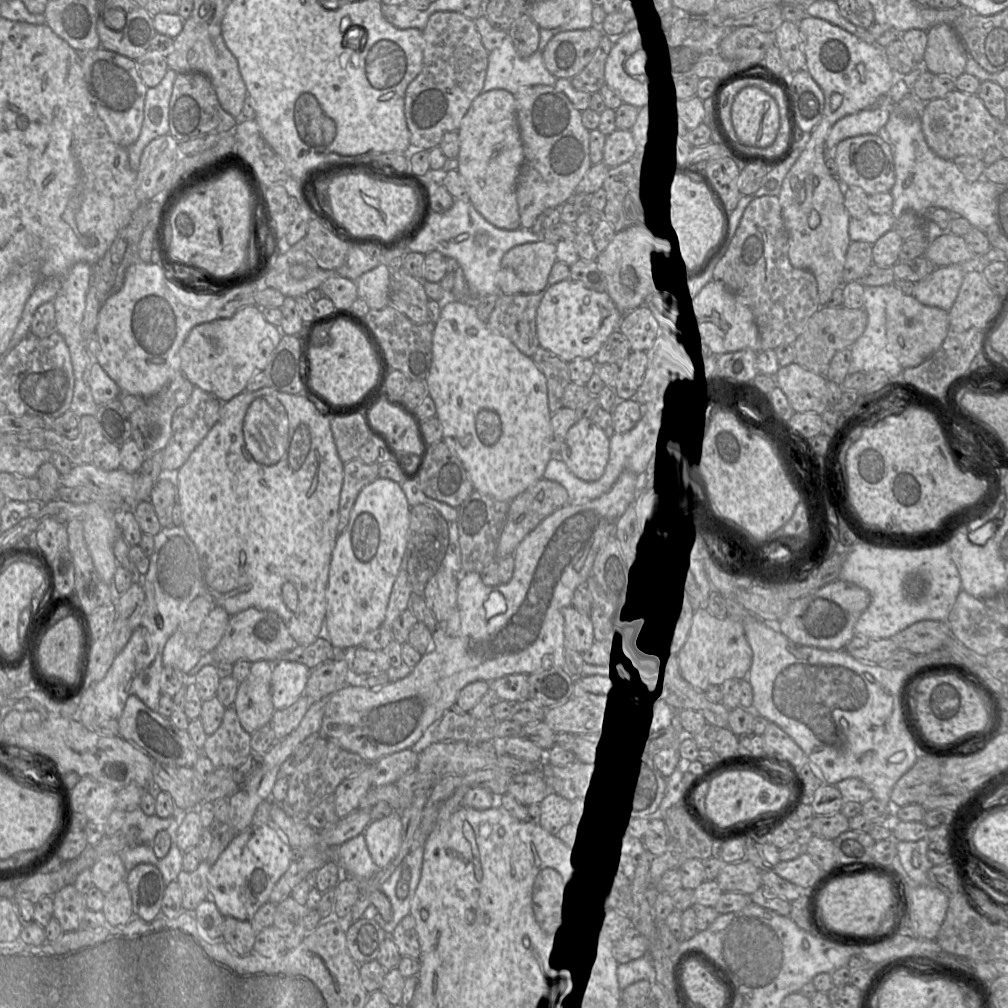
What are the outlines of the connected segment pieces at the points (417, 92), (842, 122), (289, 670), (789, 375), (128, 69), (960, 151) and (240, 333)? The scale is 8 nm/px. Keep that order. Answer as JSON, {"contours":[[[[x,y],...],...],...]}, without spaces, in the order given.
{"contours":[[[[459,12],[432,14],[422,33],[423,67],[408,85],[404,98],[411,150],[431,150],[439,145],[445,133],[458,131],[473,100],[483,92],[489,58],[475,28],[475,22]]],[[[882,106],[878,109],[864,109],[857,113],[844,116],[831,128],[826,148],[833,151],[842,140],[864,134],[878,134],[885,127],[894,106]]],[[[295,661],[273,663],[271,693],[275,710],[293,705],[303,694],[311,670]]],[[[792,362],[779,366],[774,377],[793,411],[814,411],[821,415],[829,407],[827,380],[824,375]]],[[[101,46],[80,53],[81,67],[88,98],[104,122],[112,140],[128,148],[138,139],[143,118],[148,87],[142,81],[136,61]]],[[[954,89],[925,103],[921,123],[928,146],[939,157],[954,160],[957,156],[970,155],[983,160],[989,147],[998,147],[1005,122],[993,117],[978,95]]],[[[257,305],[244,306],[231,318],[195,326],[180,348],[181,371],[195,387],[225,403],[245,391],[251,377],[266,367],[283,333],[267,322]]]]}

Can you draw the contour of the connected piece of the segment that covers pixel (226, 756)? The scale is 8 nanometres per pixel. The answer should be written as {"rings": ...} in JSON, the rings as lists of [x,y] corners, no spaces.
{"rings":[[[234,706],[226,708],[220,727],[207,737],[201,752],[216,768],[237,769],[251,754],[251,734],[244,730]]]}

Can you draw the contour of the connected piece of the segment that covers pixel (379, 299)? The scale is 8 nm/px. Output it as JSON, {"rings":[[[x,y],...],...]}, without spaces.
{"rings":[[[384,263],[361,275],[355,280],[358,298],[364,300],[372,310],[388,306],[390,276],[391,270]]]}

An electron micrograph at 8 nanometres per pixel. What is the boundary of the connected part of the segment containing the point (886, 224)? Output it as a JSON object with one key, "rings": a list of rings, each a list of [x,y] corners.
{"rings":[[[891,212],[885,214],[870,213],[862,219],[851,218],[849,237],[851,241],[864,241],[874,244],[885,233],[892,230],[896,218]]]}

